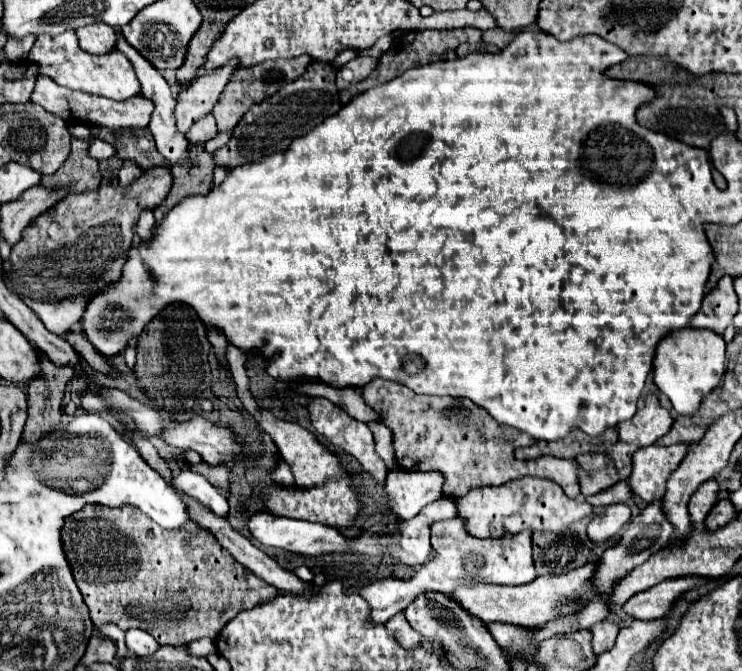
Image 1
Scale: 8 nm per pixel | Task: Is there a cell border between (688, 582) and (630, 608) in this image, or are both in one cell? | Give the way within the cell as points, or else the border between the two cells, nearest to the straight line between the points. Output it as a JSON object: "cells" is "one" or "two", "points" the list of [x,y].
{"cells":"one","points":[[685,584],[647,596]]}

